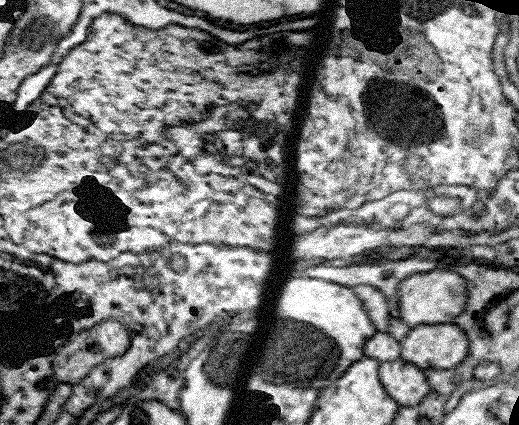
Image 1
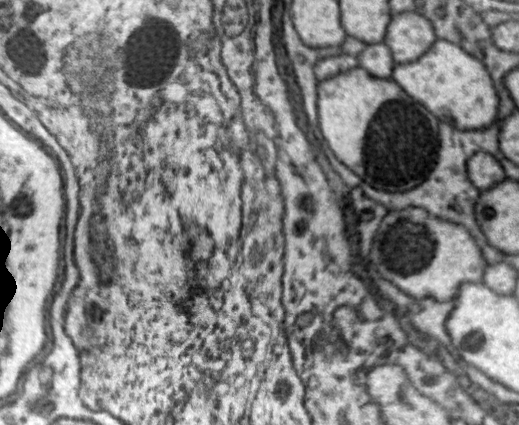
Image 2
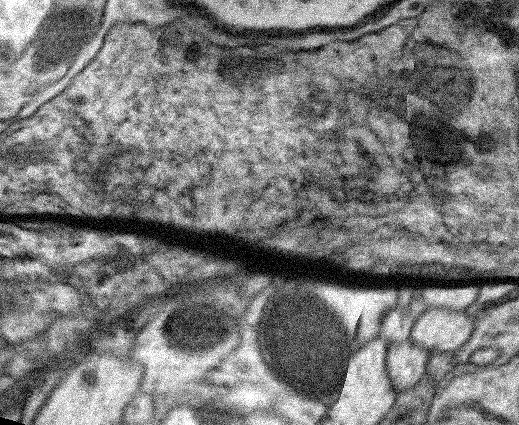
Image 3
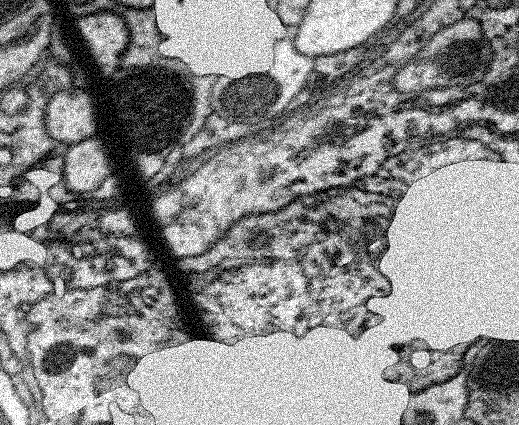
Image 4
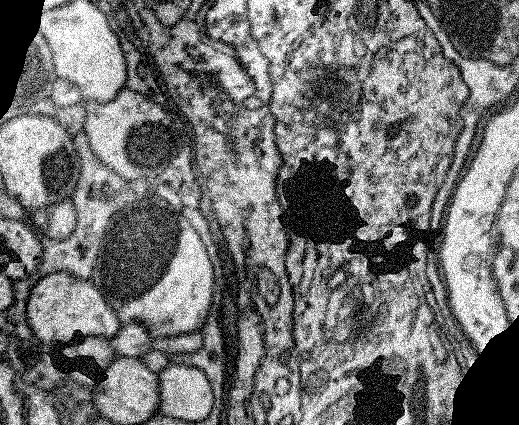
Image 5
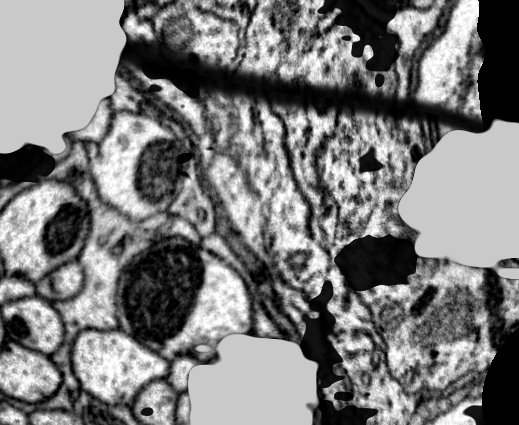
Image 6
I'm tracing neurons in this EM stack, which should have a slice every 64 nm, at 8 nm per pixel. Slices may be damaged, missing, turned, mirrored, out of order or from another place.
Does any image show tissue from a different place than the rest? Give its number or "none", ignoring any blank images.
none

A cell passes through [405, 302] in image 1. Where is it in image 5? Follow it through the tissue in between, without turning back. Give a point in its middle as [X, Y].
[188, 395]

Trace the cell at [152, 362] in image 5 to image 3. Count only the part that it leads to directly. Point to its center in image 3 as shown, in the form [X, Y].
[415, 306]

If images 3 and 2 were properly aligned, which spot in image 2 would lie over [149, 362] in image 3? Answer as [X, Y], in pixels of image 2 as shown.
[445, 279]

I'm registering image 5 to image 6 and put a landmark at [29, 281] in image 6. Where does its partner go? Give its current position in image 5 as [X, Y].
[29, 208]

